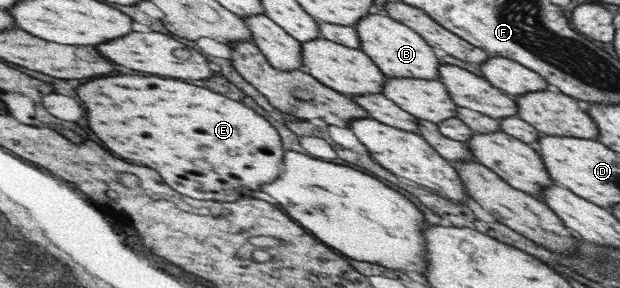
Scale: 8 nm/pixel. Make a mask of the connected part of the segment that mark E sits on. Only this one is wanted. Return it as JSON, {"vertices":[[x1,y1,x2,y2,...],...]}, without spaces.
{"vertices":[[152,75,94,79,80,85,76,93,86,103,90,129,106,149,122,159,134,161,134,165,156,169,182,195,200,199,194,183,188,185,188,179,184,179,190,169,194,175,200,169,236,169,226,181,232,179,232,185,238,187,252,183,266,185,282,171,285,153,276,129,242,102,228,99,224,94]]}

